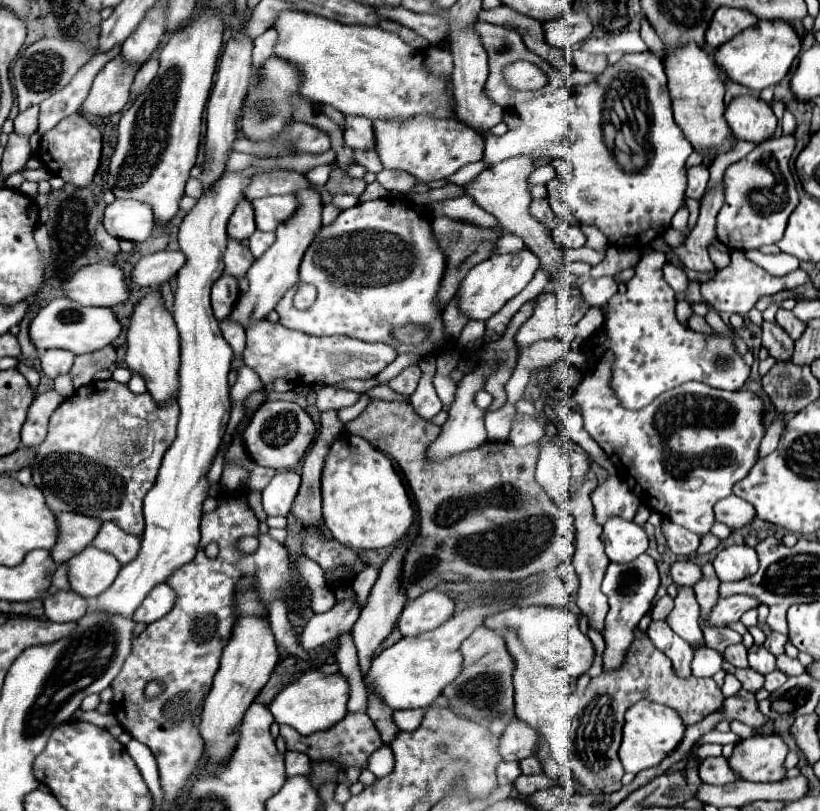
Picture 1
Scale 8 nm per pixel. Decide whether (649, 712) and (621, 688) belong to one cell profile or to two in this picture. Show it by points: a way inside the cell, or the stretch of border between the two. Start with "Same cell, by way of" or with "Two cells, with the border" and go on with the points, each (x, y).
Two cells, with the border (624, 772), (618, 758), (618, 750), (622, 741), (624, 714), (637, 701), (646, 699), (674, 709), (679, 714), (679, 717), (682, 717), (686, 727)

